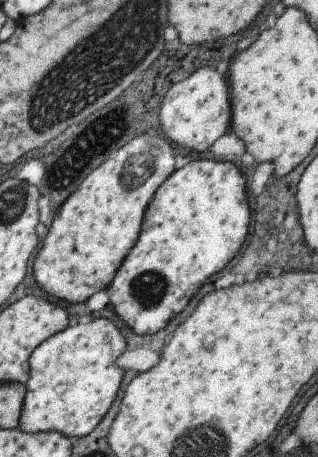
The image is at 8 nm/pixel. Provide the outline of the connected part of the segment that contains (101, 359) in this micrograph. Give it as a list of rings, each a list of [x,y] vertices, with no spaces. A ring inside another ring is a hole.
[[[91,319],[86,325],[76,324],[57,332],[46,339],[29,356],[27,366],[27,381],[24,384],[25,393],[21,406],[17,428],[19,431],[32,434],[37,432],[58,432],[63,437],[80,438],[90,433],[98,421],[104,417],[108,407],[112,405],[120,387],[122,369],[116,364],[116,359],[125,349],[125,338],[113,323],[101,319]]]

